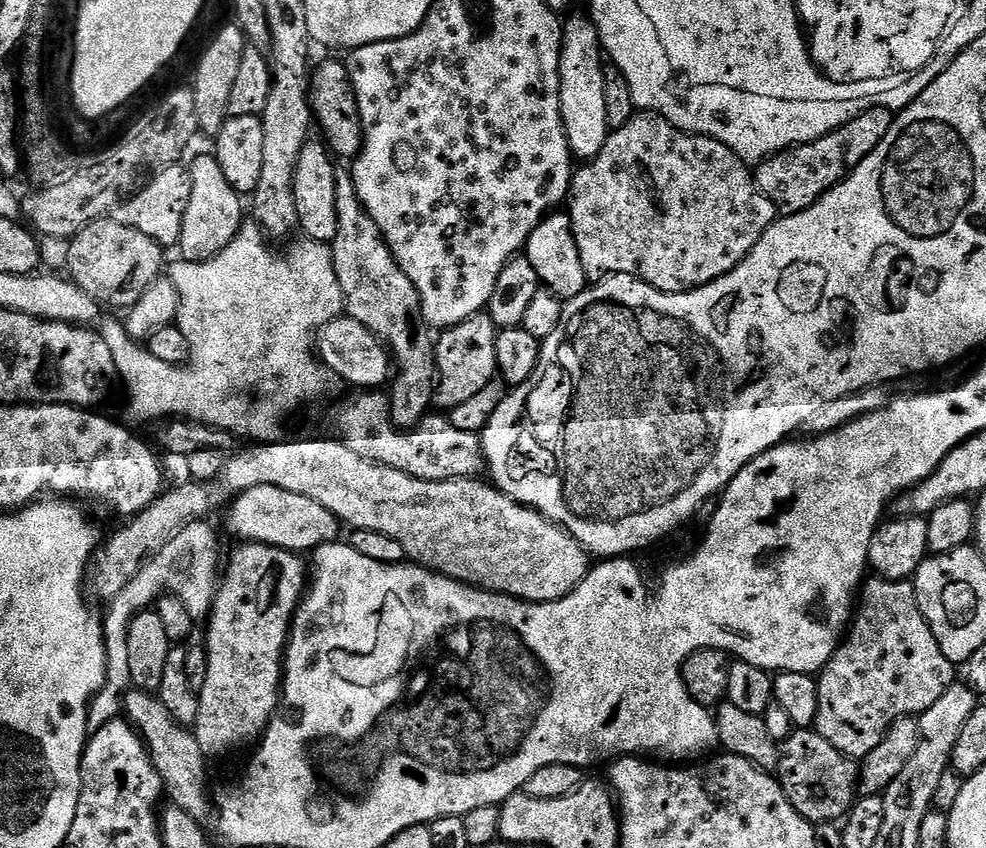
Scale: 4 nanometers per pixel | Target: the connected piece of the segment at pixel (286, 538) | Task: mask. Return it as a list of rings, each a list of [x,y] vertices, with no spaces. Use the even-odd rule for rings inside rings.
[[[254,486],[254,490],[246,490],[233,499],[228,510],[228,528],[237,536],[237,541],[269,544],[297,554],[315,553],[322,545],[333,543],[342,531],[340,521],[322,502],[314,502],[314,498],[306,498],[306,494],[290,494],[290,490],[282,490],[282,486]]]

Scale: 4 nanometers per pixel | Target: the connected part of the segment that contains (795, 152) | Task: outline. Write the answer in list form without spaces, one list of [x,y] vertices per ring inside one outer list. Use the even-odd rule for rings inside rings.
[[[868,106],[856,117],[818,138],[814,142],[797,144],[755,165],[756,184],[770,198],[780,216],[793,216],[818,202],[834,186],[838,186],[890,134],[894,114],[882,106]]]

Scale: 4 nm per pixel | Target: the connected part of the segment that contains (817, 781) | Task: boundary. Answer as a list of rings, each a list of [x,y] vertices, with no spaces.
[[[796,730],[780,744],[775,777],[790,806],[812,825],[843,821],[858,796],[858,764],[844,756],[814,730]]]

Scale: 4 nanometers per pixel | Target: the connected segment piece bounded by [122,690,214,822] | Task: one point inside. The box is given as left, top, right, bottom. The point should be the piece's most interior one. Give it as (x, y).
(181, 763)

